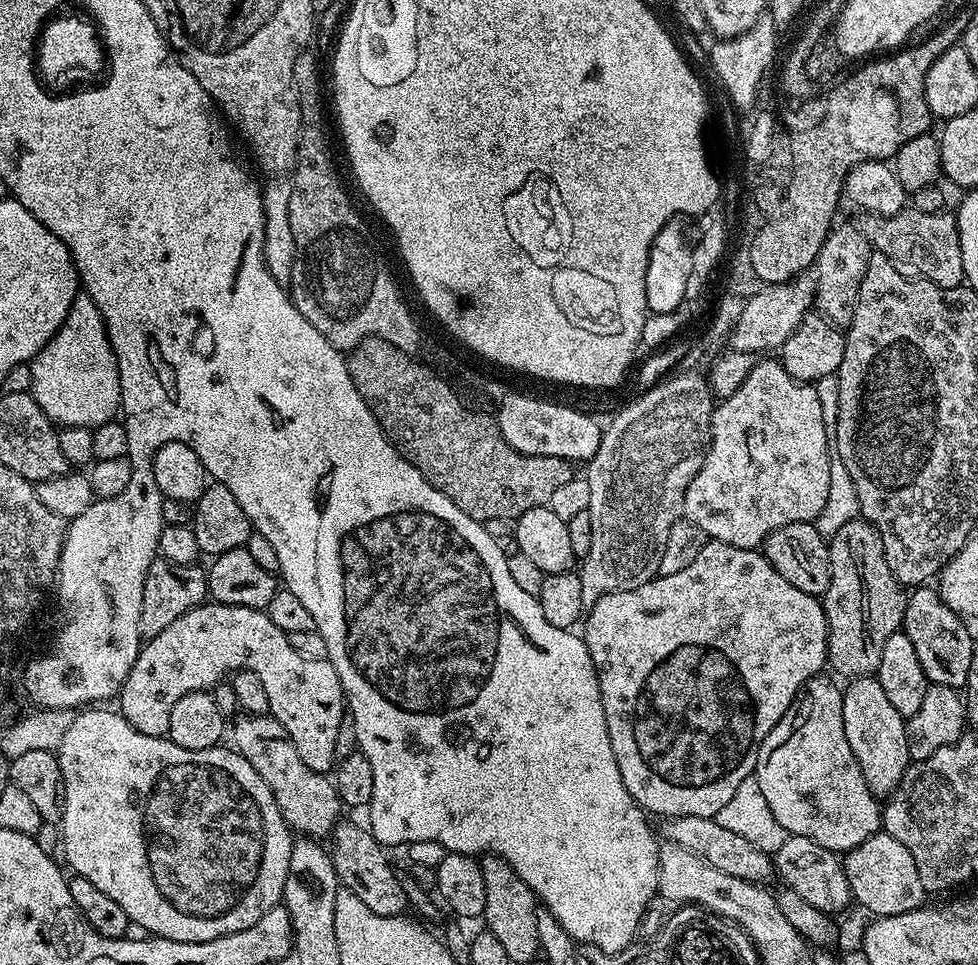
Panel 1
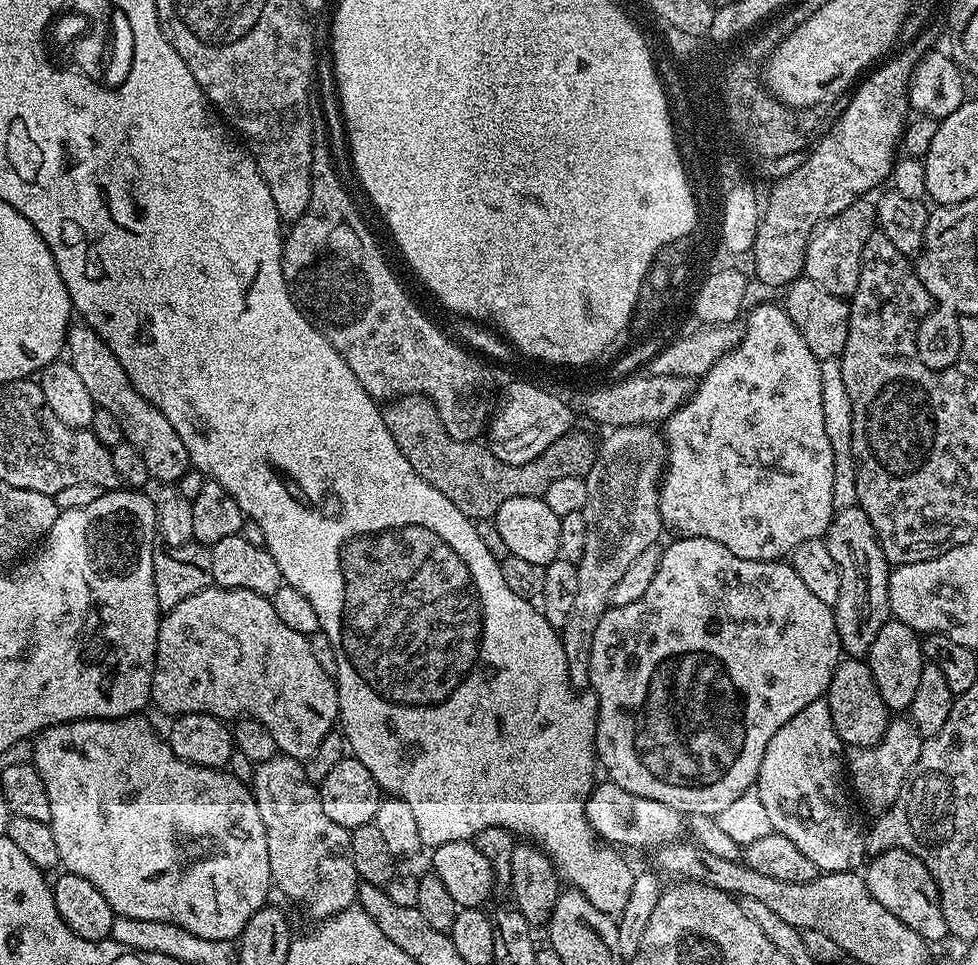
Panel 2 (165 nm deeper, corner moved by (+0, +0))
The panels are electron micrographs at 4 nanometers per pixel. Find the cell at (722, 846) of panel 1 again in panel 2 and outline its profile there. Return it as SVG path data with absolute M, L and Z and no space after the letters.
M611 782L597 783L588 796L584 809L597 837L609 846L619 846L621 849L655 850L663 844L673 844L686 832L685 817L674 810L674 806L666 806L666 802L654 802L654 798L638 798L638 794L630 794L622 790L622 786Z

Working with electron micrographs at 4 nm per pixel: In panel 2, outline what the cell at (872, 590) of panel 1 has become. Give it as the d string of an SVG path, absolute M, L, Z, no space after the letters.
M858 506L836 512L826 533L830 558L840 567L838 602L834 606L840 647L849 657L864 658L878 638L878 630L890 619L888 610L888 574L890 565L882 554L870 518Z

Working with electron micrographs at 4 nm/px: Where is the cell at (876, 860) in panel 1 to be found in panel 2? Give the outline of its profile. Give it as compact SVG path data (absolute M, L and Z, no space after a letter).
M901 848L877 852L867 861L862 875L870 894L874 894L874 898L878 898L878 902L882 902L882 906L886 906L886 910L890 910L894 918L898 918L898 922L906 922L906 926L910 926L914 934L929 942L949 935L946 918L942 914L938 886L930 870L926 870L926 866L922 866L922 862L914 858L914 854Z

